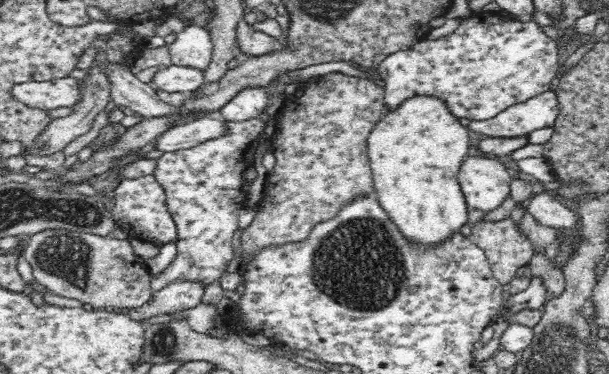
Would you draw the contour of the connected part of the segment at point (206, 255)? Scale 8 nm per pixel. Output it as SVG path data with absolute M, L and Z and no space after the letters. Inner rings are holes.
M260 118L225 121L226 133L193 148L167 152L157 160L152 176L163 187L169 213L176 224L176 257L159 275L150 276L153 292L176 281L201 283L205 289L219 281L233 260L231 240L237 226L241 204L247 201L245 170L254 165L257 142L265 128Z

